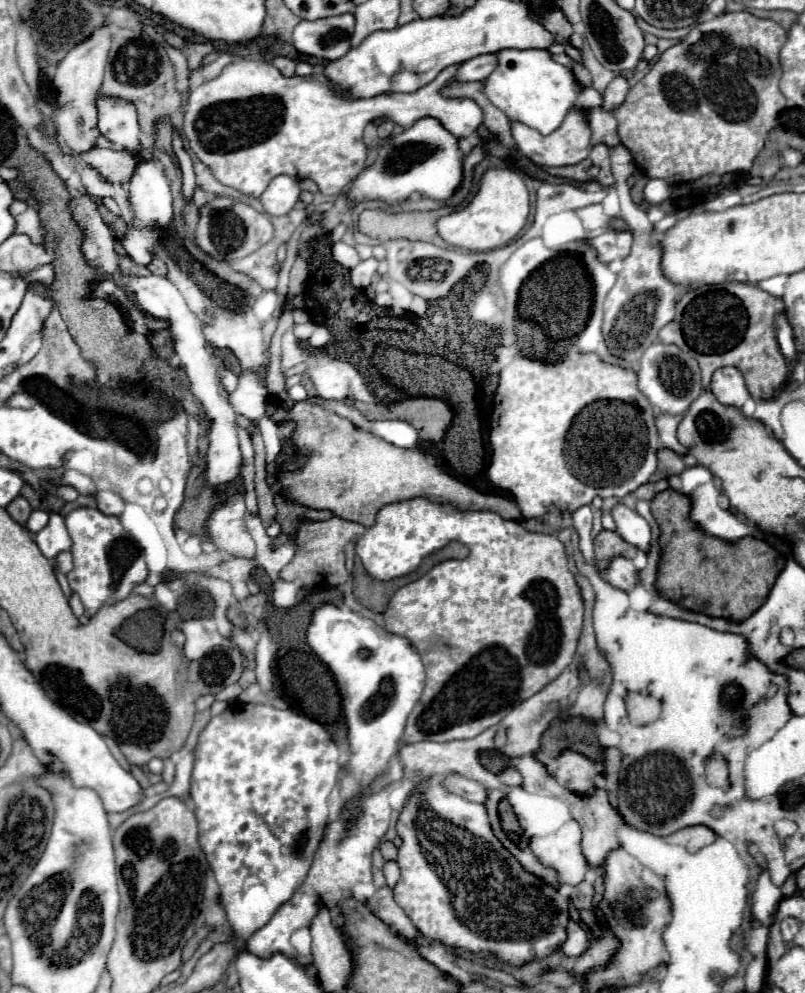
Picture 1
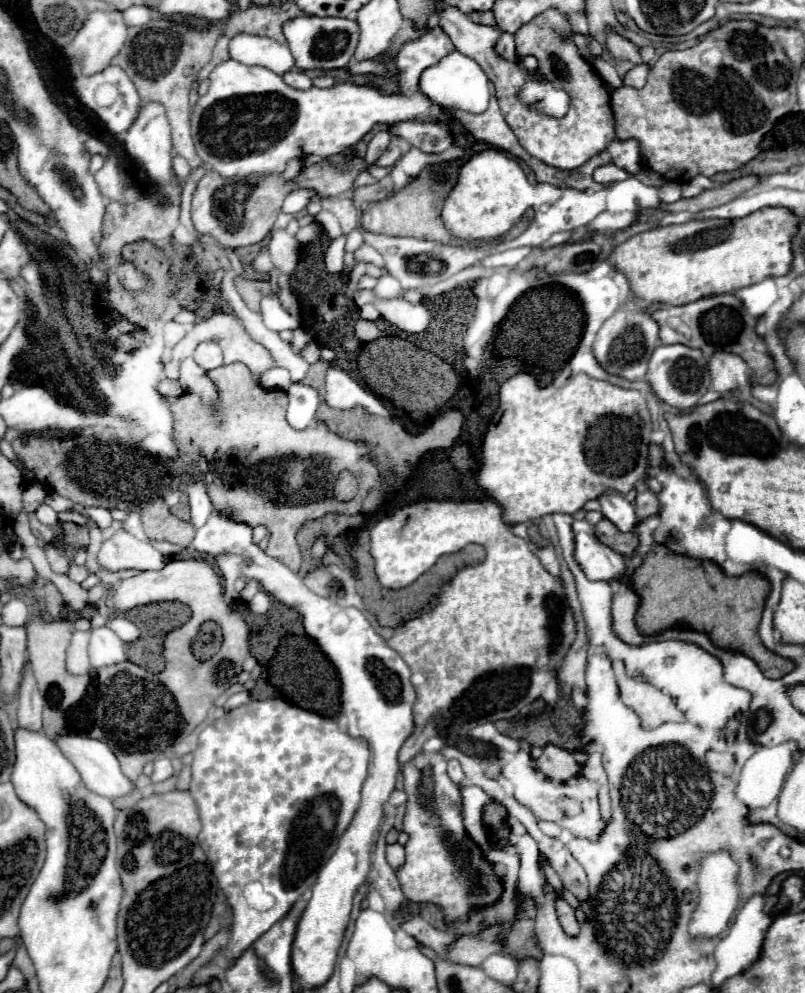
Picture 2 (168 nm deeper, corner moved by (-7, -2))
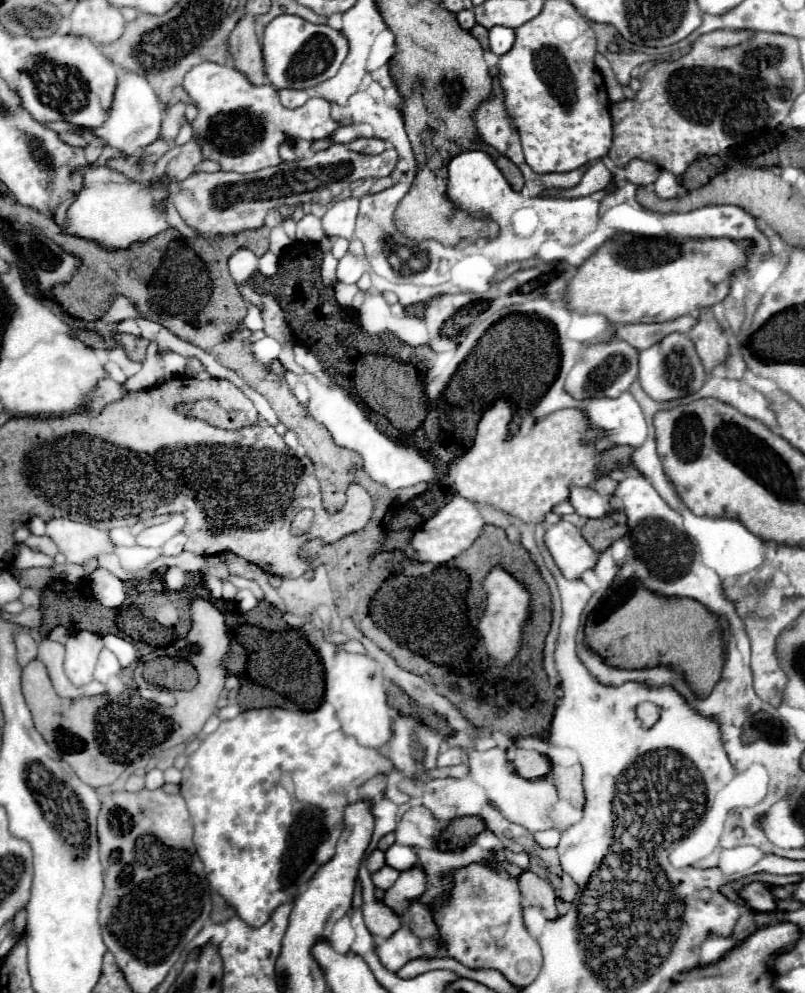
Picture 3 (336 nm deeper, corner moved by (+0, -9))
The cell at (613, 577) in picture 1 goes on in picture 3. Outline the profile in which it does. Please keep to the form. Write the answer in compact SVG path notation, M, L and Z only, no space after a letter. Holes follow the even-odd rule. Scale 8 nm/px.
M569 521L551 525L545 533L545 545L551 551L555 565L567 579L581 579L581 575L593 569L599 561L599 555Z

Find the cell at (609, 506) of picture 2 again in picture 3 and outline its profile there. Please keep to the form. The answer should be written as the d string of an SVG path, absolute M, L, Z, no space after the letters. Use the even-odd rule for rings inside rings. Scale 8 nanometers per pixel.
M577 487L577 489L571 489L571 495L569 495L569 503L575 507L575 511L583 517L589 517L589 519L601 519L601 517L607 517L611 513L611 507L609 507L609 501L603 499L597 491L593 491L591 487Z

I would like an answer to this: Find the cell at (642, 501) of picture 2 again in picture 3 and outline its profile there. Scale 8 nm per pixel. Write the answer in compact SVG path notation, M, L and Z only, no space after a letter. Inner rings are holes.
M613 511L609 517L603 519L589 519L581 529L583 537L597 553L603 553L613 541L621 539L627 531L627 515L621 511Z

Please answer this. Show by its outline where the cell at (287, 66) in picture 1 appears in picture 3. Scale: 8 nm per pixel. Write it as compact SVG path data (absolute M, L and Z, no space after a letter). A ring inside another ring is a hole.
M281 89L279 95L281 95L281 103L285 107L289 107L289 109L301 107L309 99L307 93L305 93L305 89Z

